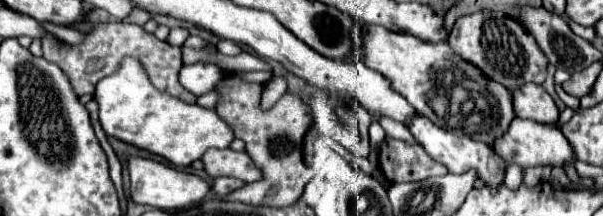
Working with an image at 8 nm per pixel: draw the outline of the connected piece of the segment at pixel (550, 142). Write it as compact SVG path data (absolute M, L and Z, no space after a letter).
M515 117L509 129L501 137L497 137L497 141L493 143L493 151L497 151L505 163L517 163L521 167L533 167L533 165L563 167L565 161L573 161L573 149L557 125L541 125L537 121L519 117Z

